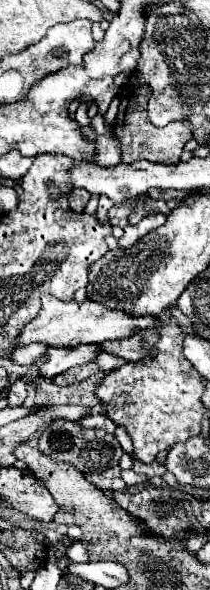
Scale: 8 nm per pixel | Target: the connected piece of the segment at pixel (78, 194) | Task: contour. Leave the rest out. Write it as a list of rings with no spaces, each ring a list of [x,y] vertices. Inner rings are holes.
[[[74,189],[68,199],[70,199],[70,207],[72,207],[74,211],[82,211],[82,209],[86,207],[88,199],[90,199],[90,193],[86,193],[84,189]]]

